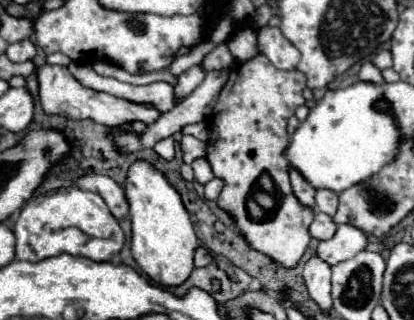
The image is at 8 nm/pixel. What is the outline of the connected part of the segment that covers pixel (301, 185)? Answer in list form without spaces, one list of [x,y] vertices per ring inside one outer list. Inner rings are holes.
[[[290,169],[290,181],[292,181],[294,195],[300,199],[300,203],[306,205],[306,207],[316,207],[316,203],[314,203],[316,189],[300,175],[298,169]]]

